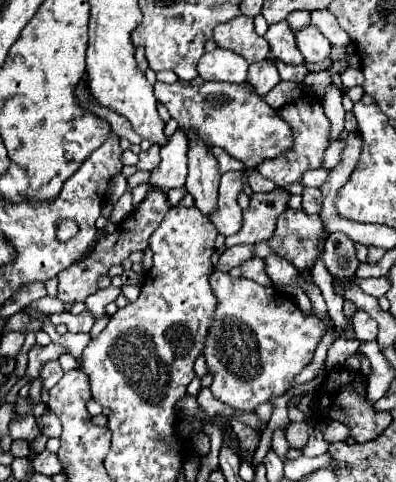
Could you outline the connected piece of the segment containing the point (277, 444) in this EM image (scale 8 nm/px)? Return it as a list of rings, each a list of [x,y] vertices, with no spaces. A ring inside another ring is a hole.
[[[275,430],[272,435],[272,449],[281,458],[283,462],[287,461],[287,452],[290,445],[286,439],[286,435],[281,430]]]

